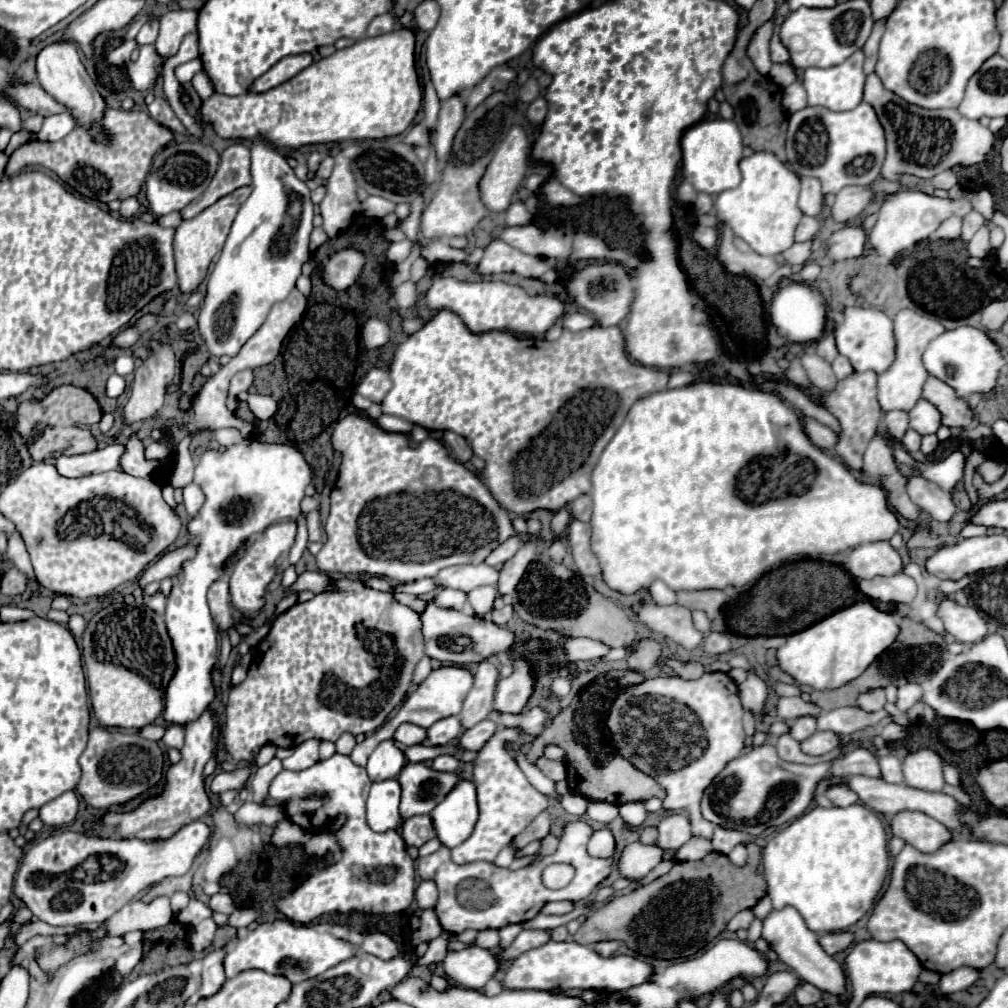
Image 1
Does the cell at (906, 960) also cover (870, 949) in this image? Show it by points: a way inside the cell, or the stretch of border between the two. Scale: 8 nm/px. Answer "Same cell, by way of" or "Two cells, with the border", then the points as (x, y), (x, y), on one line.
Same cell, by way of (889, 953)

